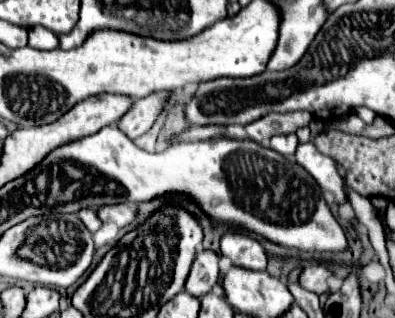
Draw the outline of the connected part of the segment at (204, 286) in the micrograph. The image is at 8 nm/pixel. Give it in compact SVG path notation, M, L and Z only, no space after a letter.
M200 250L194 258L190 276L186 280L186 290L192 296L202 298L214 288L214 284L218 282L218 274L220 274L218 254L214 250Z

